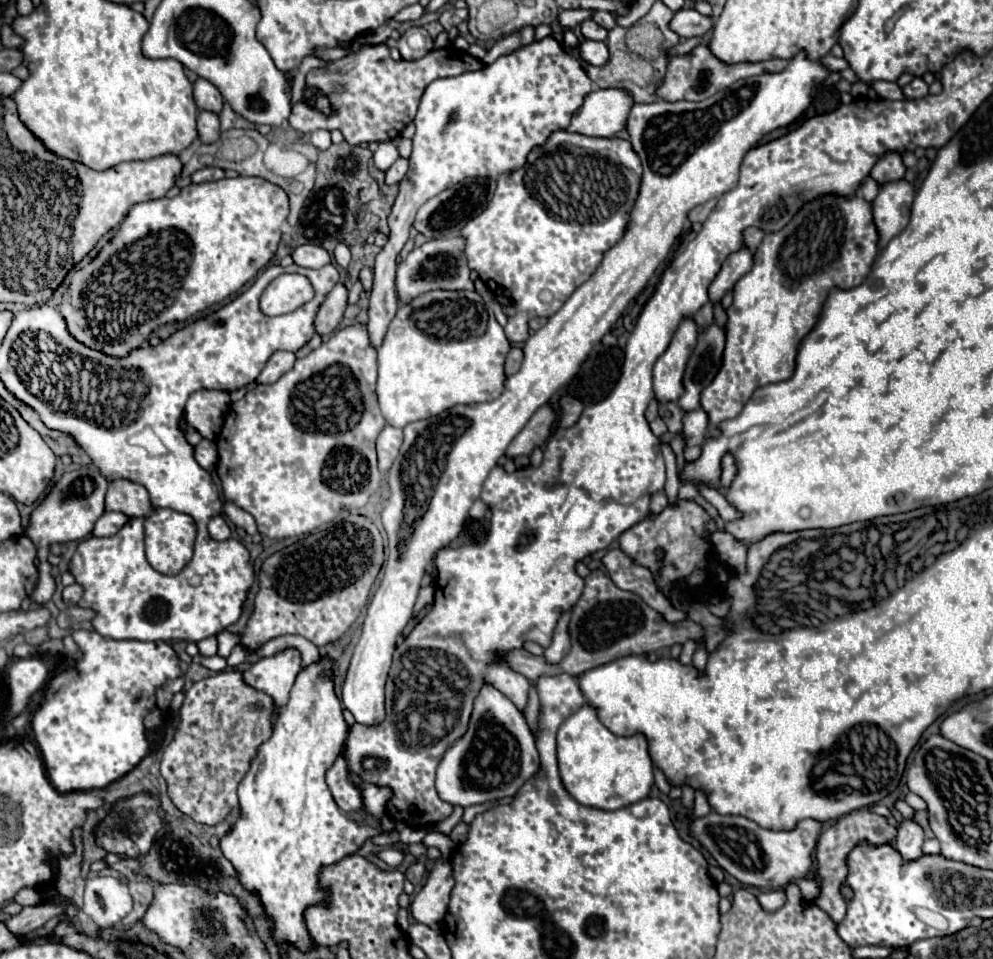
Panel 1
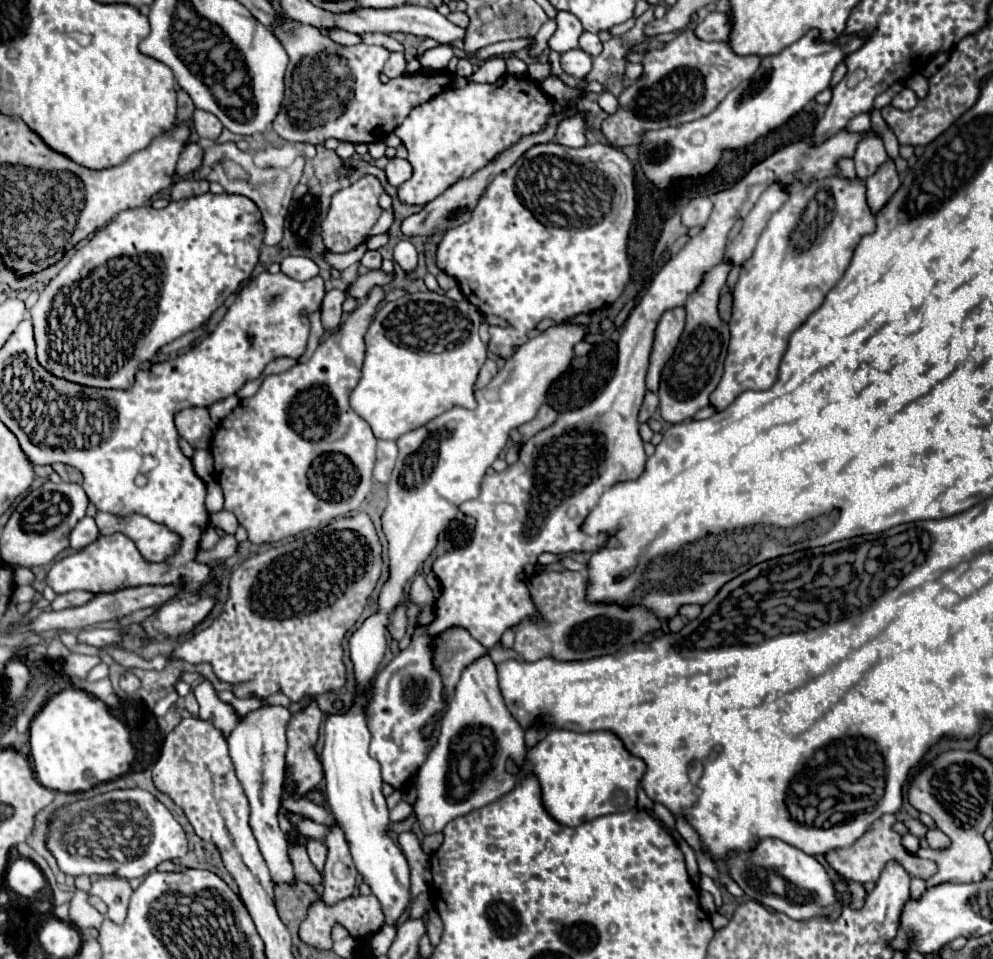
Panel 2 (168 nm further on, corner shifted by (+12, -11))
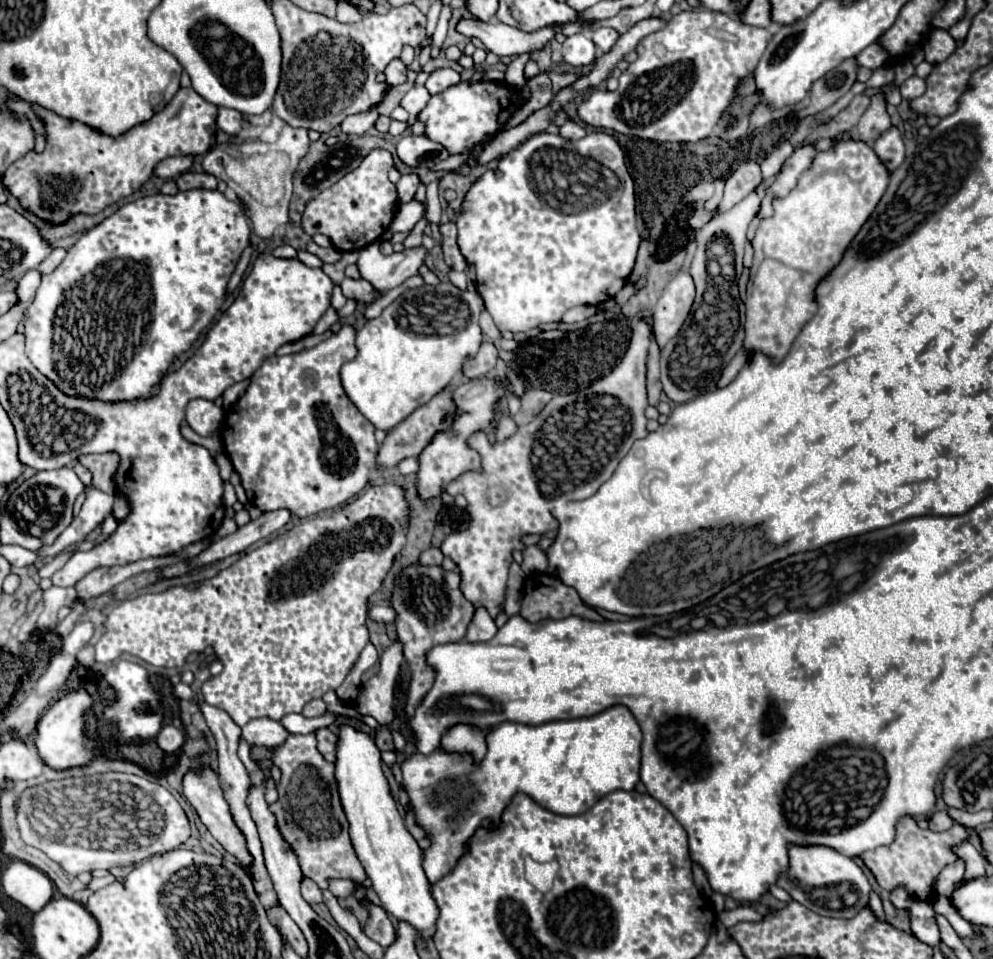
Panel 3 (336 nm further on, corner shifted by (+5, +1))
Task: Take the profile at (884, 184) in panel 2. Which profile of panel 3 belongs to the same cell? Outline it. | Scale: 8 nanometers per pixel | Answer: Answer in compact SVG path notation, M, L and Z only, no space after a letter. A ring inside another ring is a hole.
M889 127L883 135L879 135L879 139L875 139L873 143L875 153L879 155L879 159L887 165L887 169L893 173L903 161L905 161L905 145L903 145L903 137L899 133L897 127Z

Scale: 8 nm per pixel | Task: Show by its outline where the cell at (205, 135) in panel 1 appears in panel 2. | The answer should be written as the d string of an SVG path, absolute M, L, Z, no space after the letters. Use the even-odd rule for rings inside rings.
M194 141L186 143L184 151L180 153L176 173L178 175L188 175L188 173L196 171L200 167L200 163L202 163L202 155L204 155L204 151L202 151L202 147L198 143L194 143Z

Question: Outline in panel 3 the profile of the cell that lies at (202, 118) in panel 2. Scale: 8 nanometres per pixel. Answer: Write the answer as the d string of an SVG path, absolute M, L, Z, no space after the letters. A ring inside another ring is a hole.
M219 107L219 115L217 115L217 125L221 131L229 133L229 135L237 135L243 127L243 115L235 109L229 107Z

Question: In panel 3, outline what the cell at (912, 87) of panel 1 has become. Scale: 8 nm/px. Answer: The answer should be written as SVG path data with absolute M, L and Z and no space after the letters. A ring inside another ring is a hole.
M913 75L913 77L909 77L901 87L899 87L899 91L901 91L901 95L903 95L903 99L915 99L915 97L921 97L923 93L925 93L925 81L921 79L921 77L917 77L917 75Z

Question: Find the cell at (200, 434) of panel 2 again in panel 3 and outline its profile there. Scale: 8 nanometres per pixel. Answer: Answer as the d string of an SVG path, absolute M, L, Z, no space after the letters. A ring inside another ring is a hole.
M193 399L187 405L187 417L185 419L195 433L209 437L209 435L219 433L221 425L225 421L225 415L223 415L223 409L217 407L213 401Z

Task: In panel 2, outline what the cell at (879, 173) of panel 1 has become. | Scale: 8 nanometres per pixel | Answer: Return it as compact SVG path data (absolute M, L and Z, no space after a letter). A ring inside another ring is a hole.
M866 137L858 143L854 163L856 163L856 173L862 181L866 181L868 175L874 175L886 161L888 155L880 137Z

